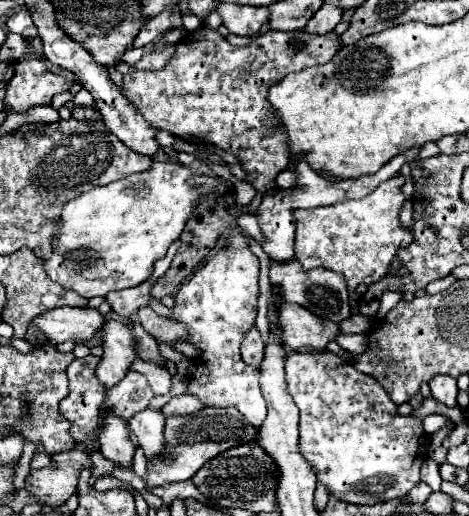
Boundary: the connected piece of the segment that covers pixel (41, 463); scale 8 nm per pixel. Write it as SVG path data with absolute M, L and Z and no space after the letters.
M42 444L37 445L36 452L34 453L34 455L35 456L32 458L30 464L30 472L28 473L26 478L28 478L38 468L49 466L51 462L51 457L49 454L44 452Z

